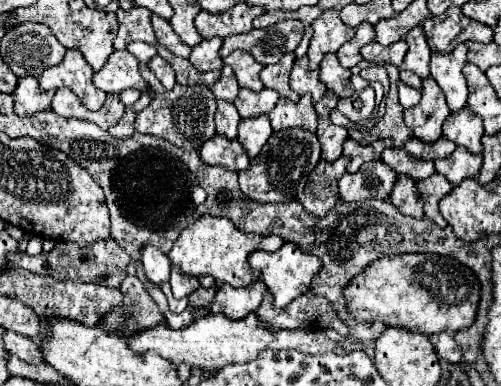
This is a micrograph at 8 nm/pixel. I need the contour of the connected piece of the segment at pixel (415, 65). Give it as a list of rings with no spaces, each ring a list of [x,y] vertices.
[[[420,26],[412,28],[406,34],[406,42],[408,42],[408,54],[404,58],[404,62],[400,64],[400,68],[414,72],[420,78],[428,78],[430,70],[428,70],[428,62],[430,62],[430,48],[426,44],[424,32]]]

